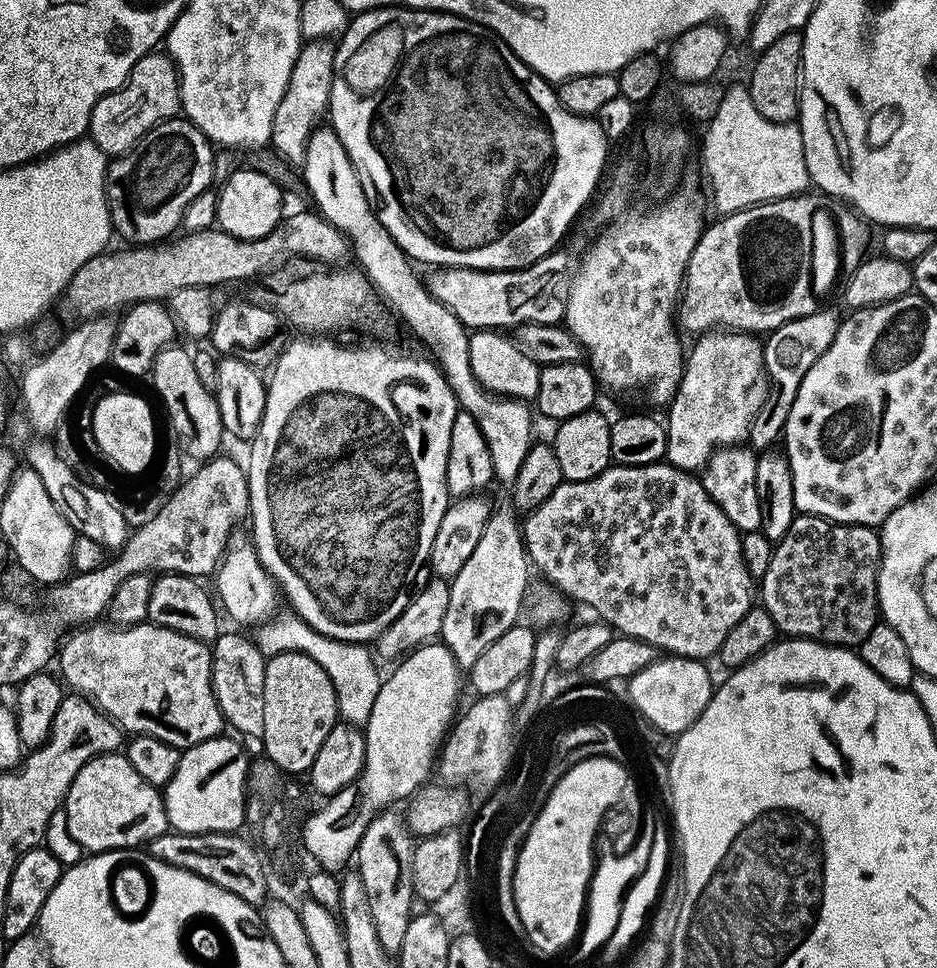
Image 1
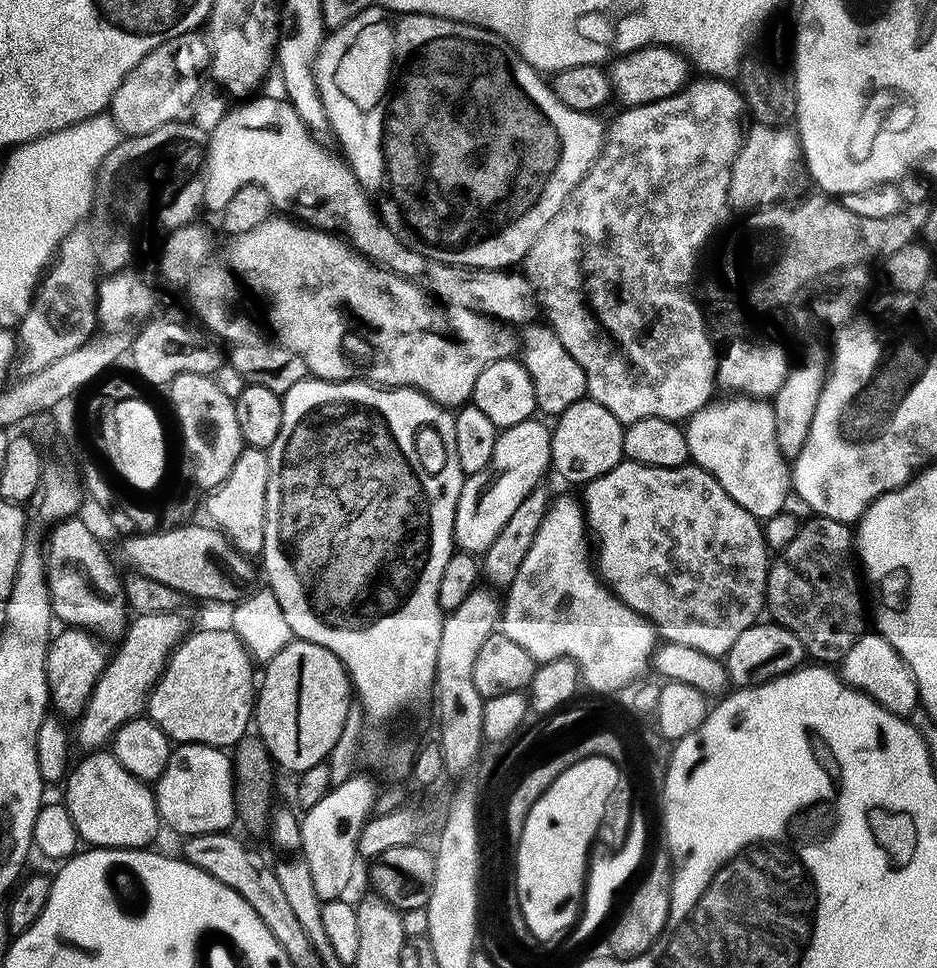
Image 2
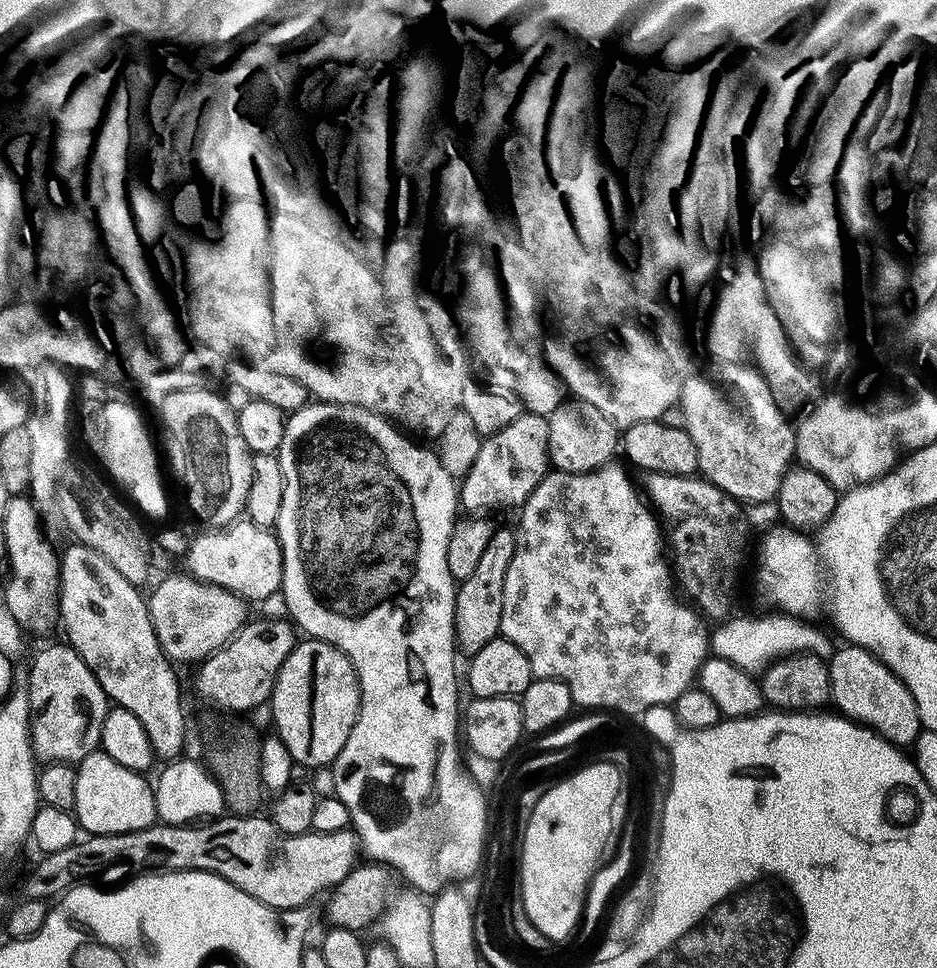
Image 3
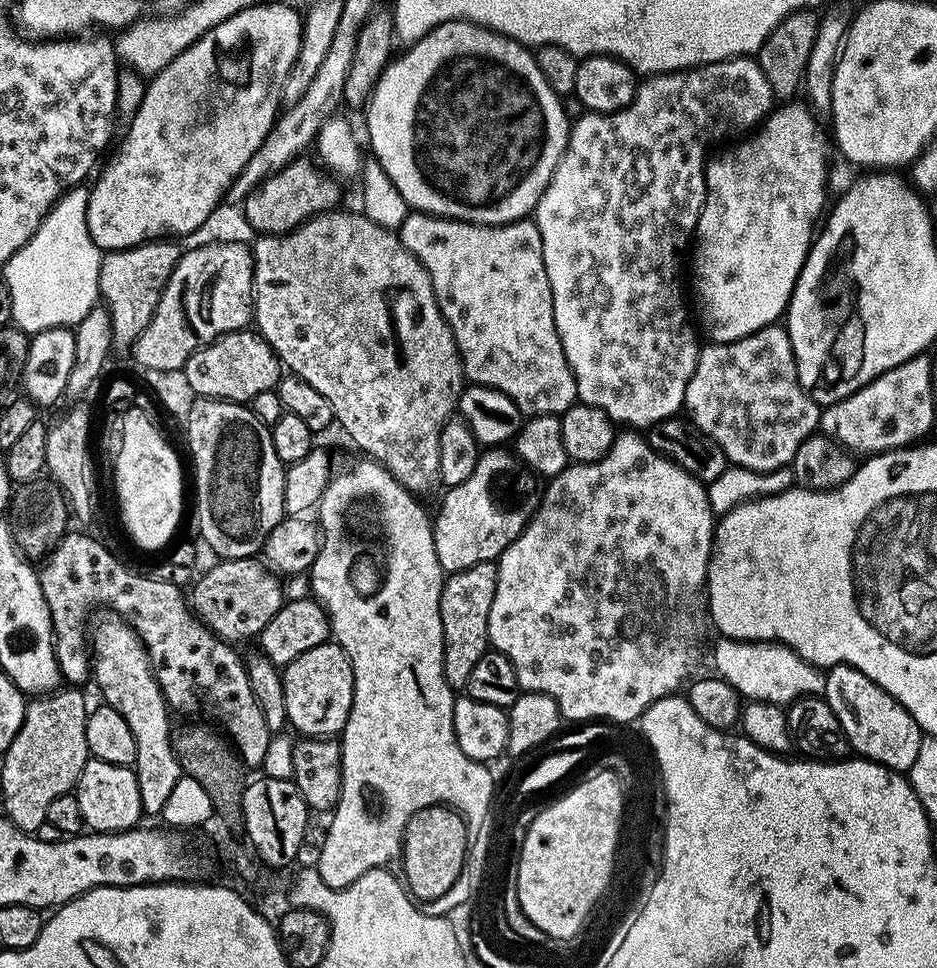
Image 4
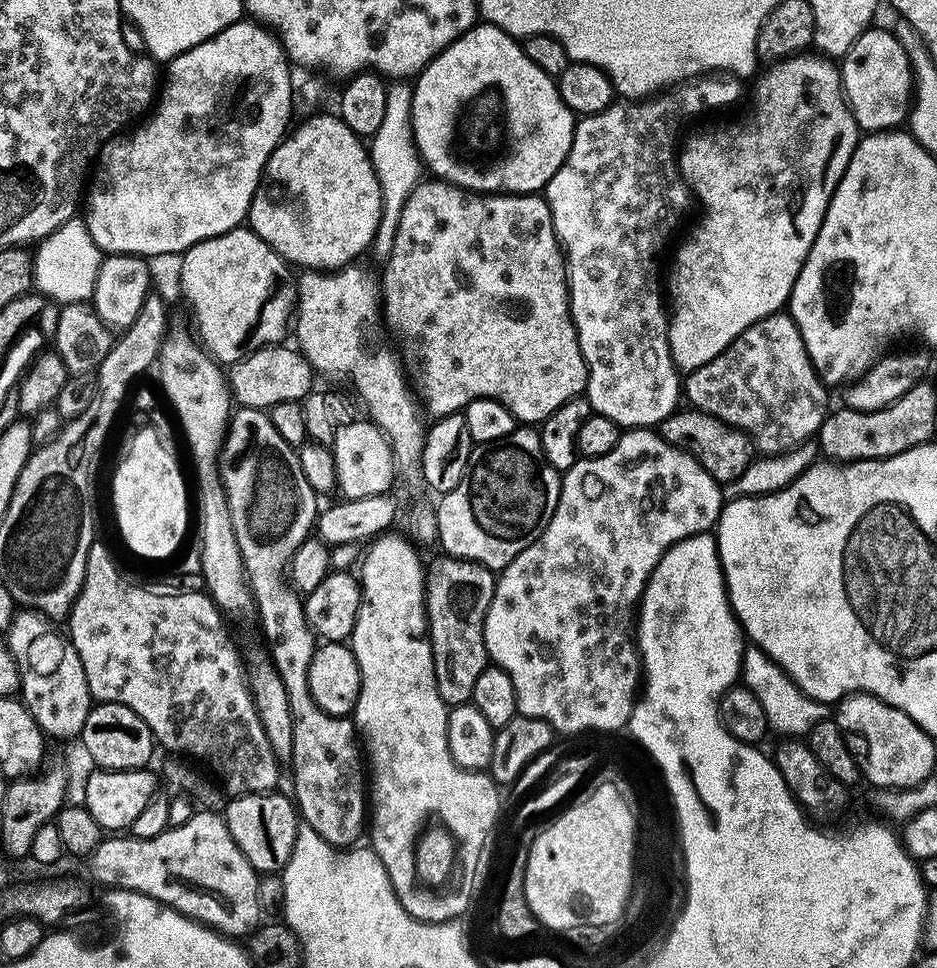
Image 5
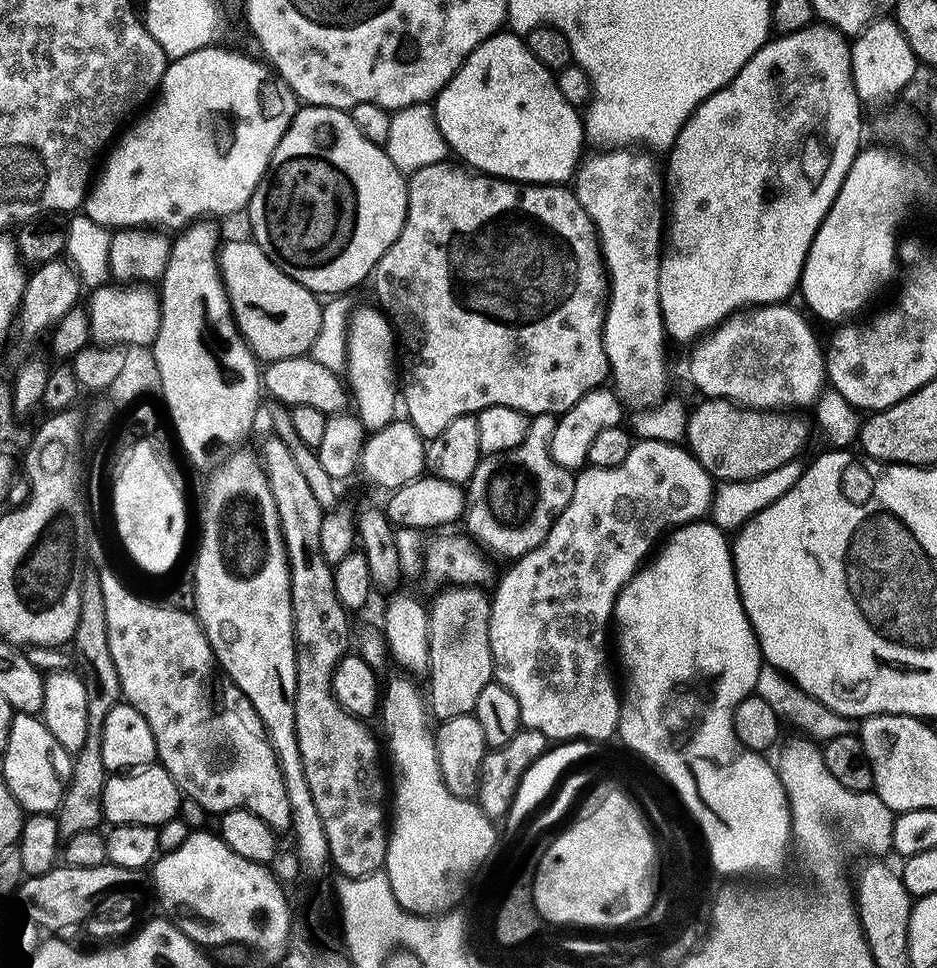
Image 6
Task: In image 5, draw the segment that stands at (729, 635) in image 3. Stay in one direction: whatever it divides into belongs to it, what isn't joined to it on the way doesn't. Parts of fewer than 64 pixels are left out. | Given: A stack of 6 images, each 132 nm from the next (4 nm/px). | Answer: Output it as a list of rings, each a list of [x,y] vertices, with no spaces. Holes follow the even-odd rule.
[[[750,646],[745,649],[740,671],[744,678],[743,685],[755,694],[758,702],[761,702],[762,708],[766,711],[768,729],[774,734],[776,732],[778,736],[786,738],[802,738],[818,721],[829,719],[831,707],[801,691],[789,678],[788,673],[770,660],[760,648]]]

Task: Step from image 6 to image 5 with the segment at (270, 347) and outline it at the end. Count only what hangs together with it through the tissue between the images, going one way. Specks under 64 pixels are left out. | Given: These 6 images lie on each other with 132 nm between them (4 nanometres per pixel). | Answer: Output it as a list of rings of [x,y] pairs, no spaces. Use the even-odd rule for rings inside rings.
[[[241,226],[221,236],[206,238],[183,253],[181,260],[184,261],[180,264],[180,292],[192,303],[192,308],[196,311],[197,333],[195,332],[195,335],[198,337],[199,343],[202,345],[204,351],[207,352],[213,360],[219,362],[221,365],[231,366],[238,363],[239,360],[243,360],[244,357],[249,356],[251,352],[257,352],[260,348],[270,348],[274,344],[281,343],[281,341],[285,339],[283,336],[286,335],[287,332],[289,335],[290,325],[293,323],[294,309],[296,307],[296,285],[294,283],[294,276],[288,273],[290,268],[285,260],[283,260],[257,232],[253,232],[251,227]]]

